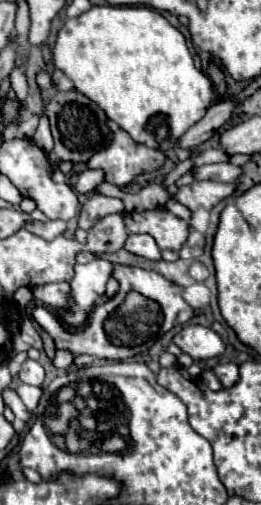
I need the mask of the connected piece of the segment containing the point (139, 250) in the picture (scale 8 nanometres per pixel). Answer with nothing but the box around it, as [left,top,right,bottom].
[124,234,160,260]

